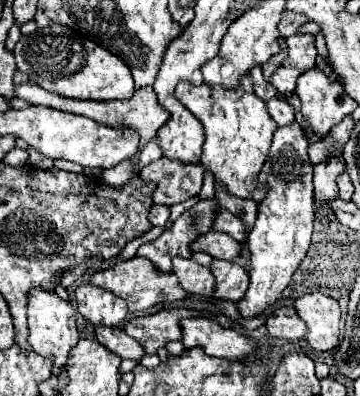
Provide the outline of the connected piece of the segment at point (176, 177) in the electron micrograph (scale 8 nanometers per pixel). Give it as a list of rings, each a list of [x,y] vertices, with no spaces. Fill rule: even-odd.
[[[158,159],[140,173],[144,181],[156,183],[152,201],[160,205],[178,205],[196,197],[202,189],[204,167],[192,163],[178,163],[176,159]]]

